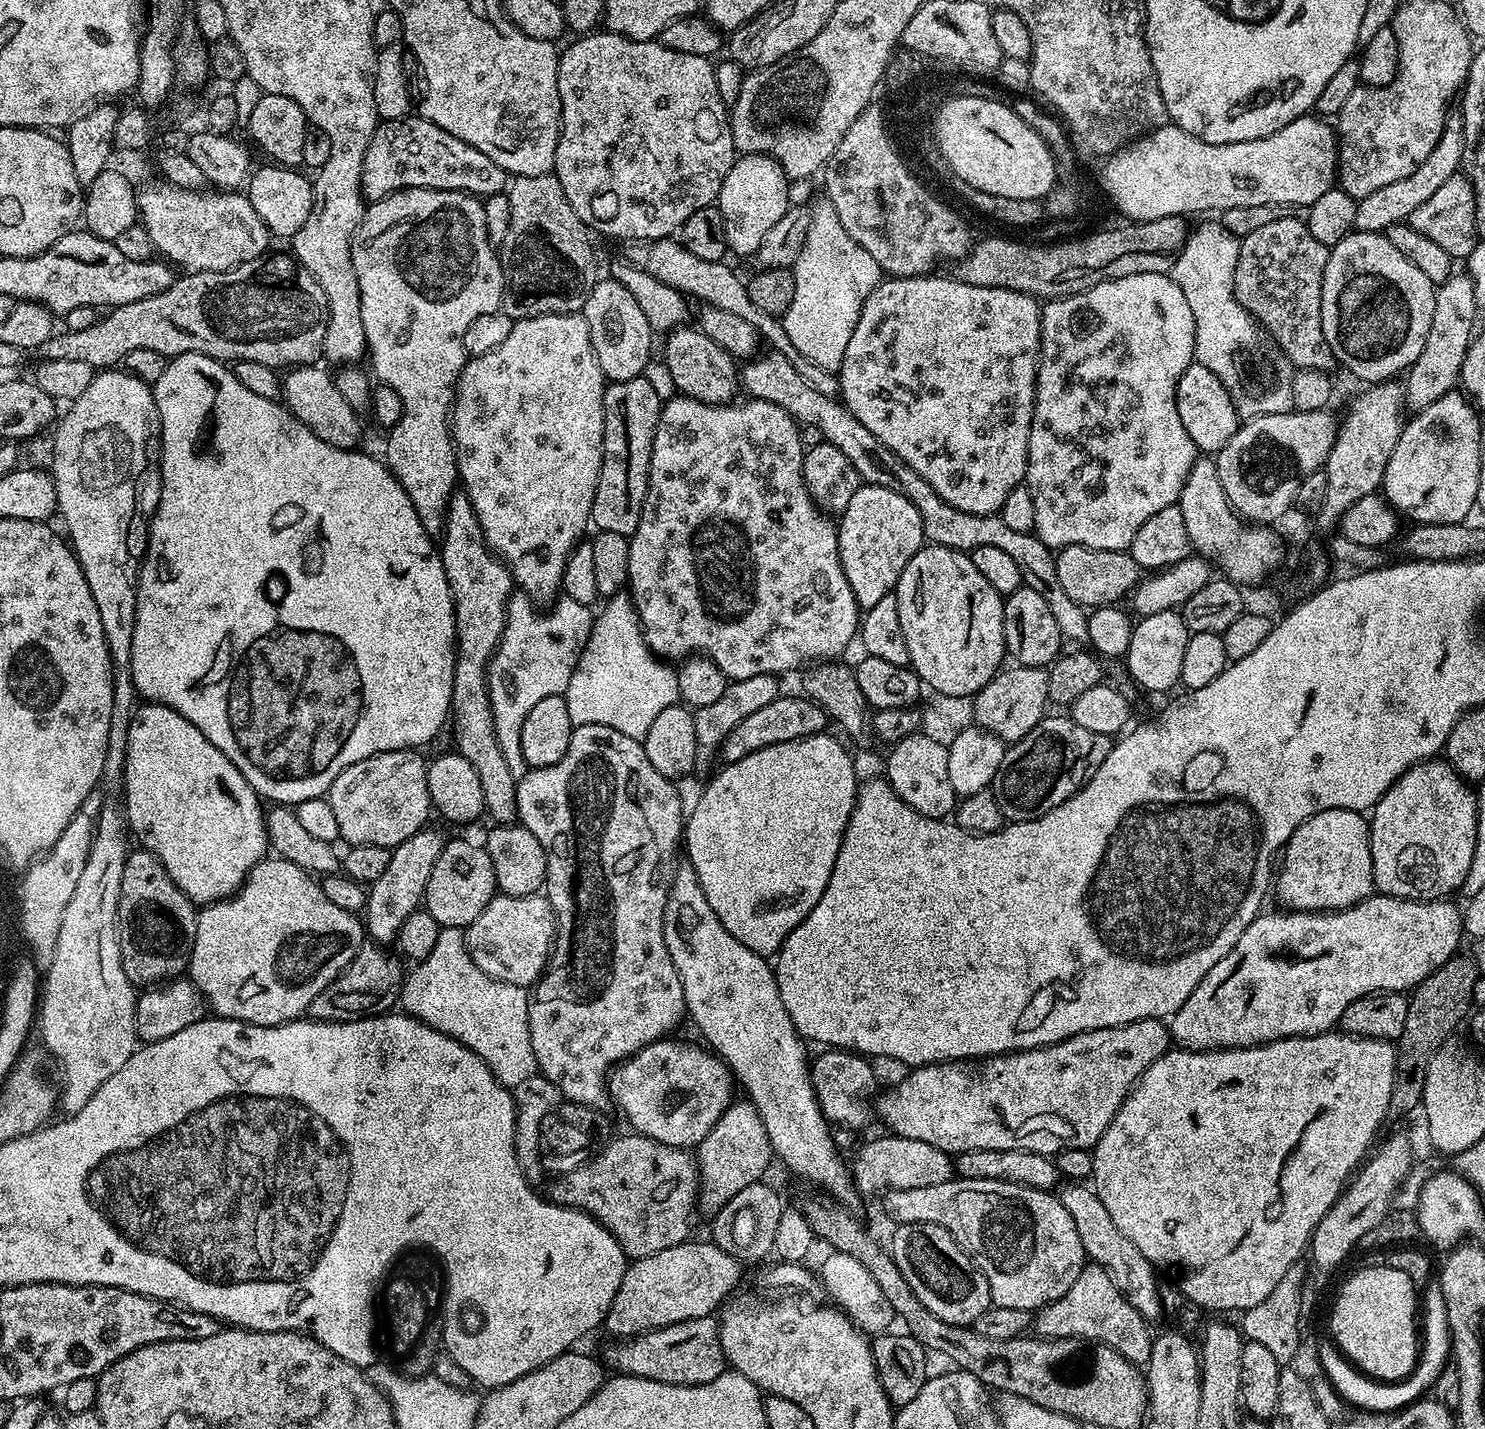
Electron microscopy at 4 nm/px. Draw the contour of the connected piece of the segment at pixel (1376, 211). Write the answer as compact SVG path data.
M1452 114L1448 117L1438 146L1430 152L1430 158L1426 158L1426 162L1422 162L1422 166L1418 166L1418 170L1414 170L1414 174L1410 174L1410 178L1398 178L1398 182L1390 182L1390 186L1382 186L1382 190L1374 190L1374 194L1366 194L1366 198L1362 198L1357 203L1355 231L1387 233L1390 226L1405 223L1408 216L1414 214L1414 210L1418 210L1418 206L1422 206L1422 202L1430 199L1444 185L1446 178L1450 178L1455 172L1461 171L1463 162L1464 121L1459 115Z

